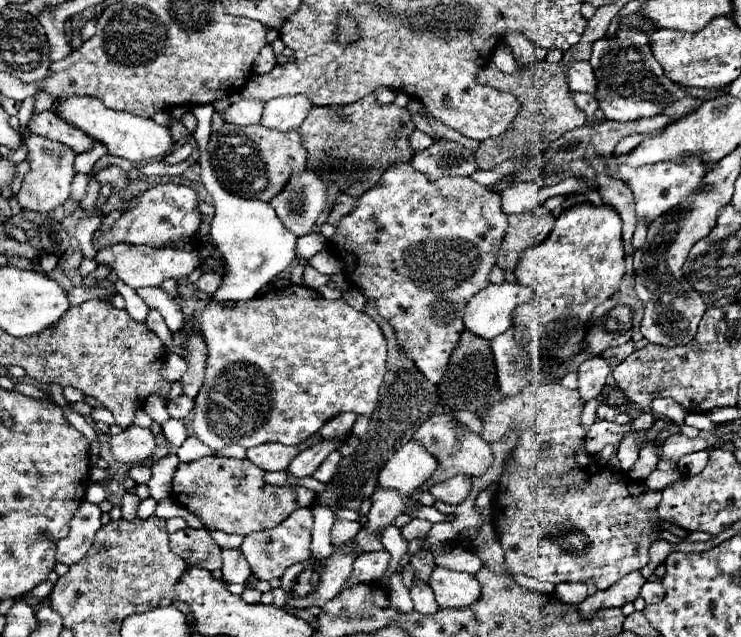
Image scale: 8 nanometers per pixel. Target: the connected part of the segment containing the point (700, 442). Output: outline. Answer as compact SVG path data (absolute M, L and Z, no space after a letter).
M704 430L696 438L688 438L684 434L674 434L670 436L662 446L660 446L660 456L662 460L672 460L678 462L678 458L704 450Z

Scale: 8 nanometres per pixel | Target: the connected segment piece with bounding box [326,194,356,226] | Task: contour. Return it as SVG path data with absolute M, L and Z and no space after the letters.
M340 194L338 198L336 198L336 204L332 206L332 210L330 210L330 216L328 216L328 224L332 224L332 226L336 226L336 222L344 216L344 214L350 214L352 210L354 210L354 206L356 206L356 198L352 198L352 196L348 196L348 194Z

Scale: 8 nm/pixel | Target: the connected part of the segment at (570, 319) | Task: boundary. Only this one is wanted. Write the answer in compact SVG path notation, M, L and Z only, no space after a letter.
M574 206L556 218L554 230L540 246L532 246L522 254L514 276L518 284L532 288L534 298L516 306L512 322L528 332L520 342L526 352L530 352L530 342L536 342L540 356L564 364L584 350L594 308L620 288L626 274L620 230L622 220L612 206Z

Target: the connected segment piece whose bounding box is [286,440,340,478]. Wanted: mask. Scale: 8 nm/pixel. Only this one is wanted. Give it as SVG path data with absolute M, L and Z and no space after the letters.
M320 440L318 444L314 444L312 448L306 448L304 452L300 452L292 462L290 466L286 468L286 472L292 476L292 478L304 478L304 476L312 476L312 472L324 462L324 458L338 450L338 442L326 442L326 440Z

